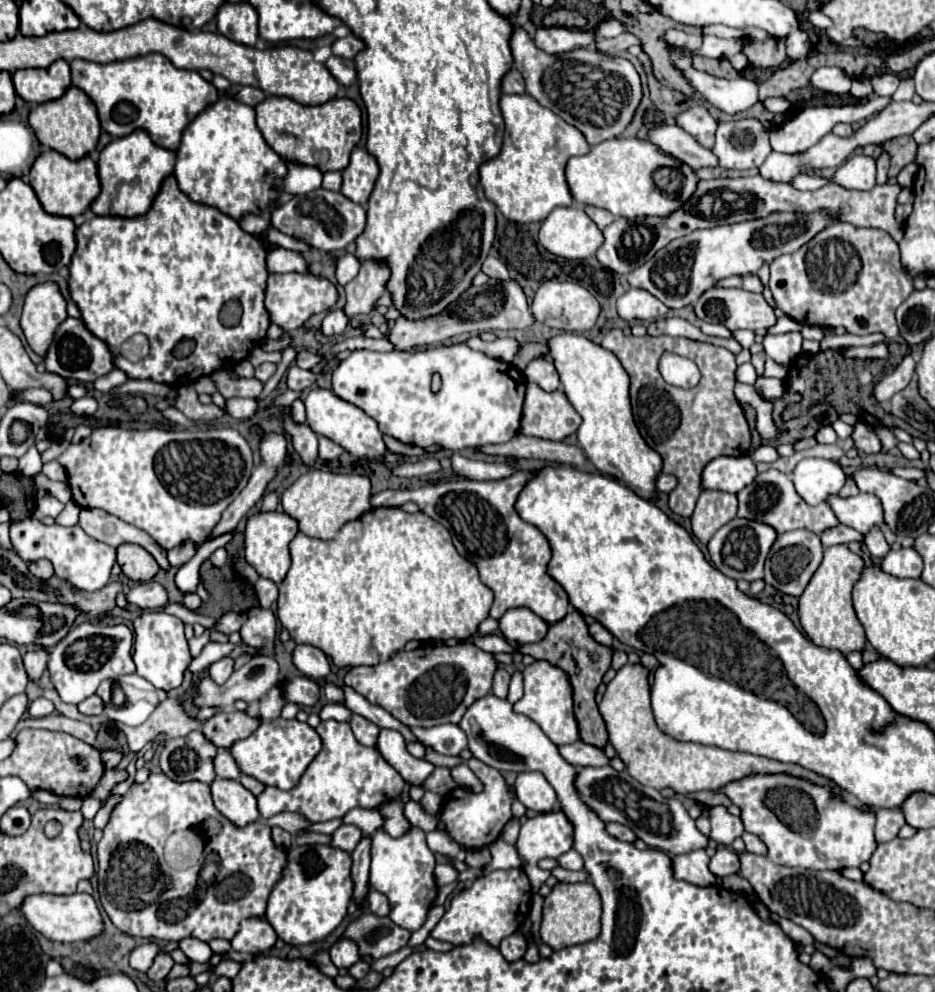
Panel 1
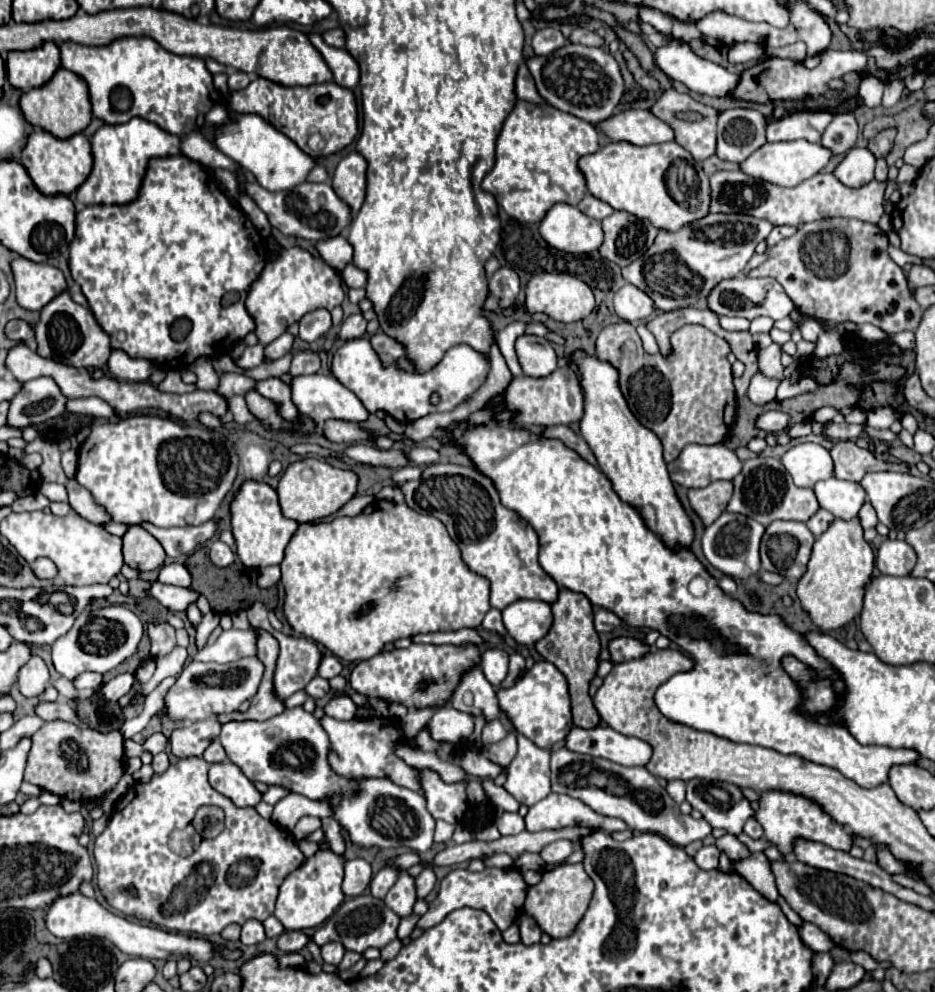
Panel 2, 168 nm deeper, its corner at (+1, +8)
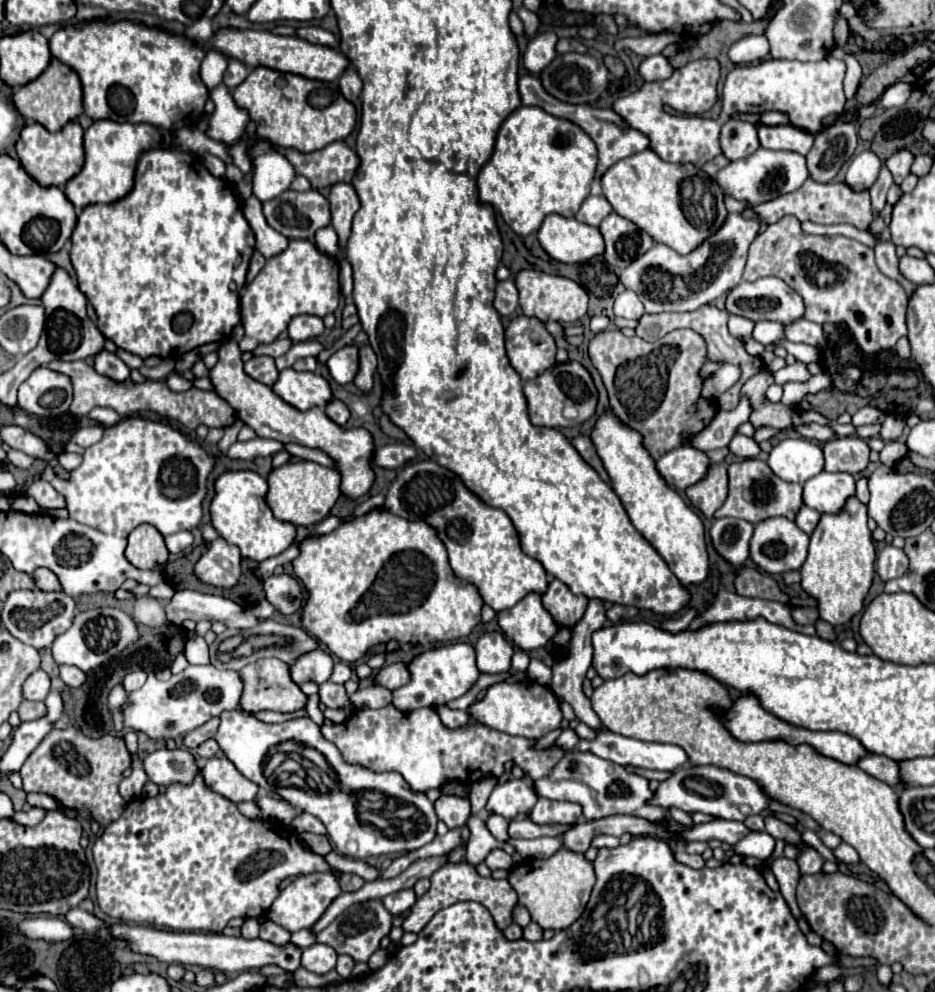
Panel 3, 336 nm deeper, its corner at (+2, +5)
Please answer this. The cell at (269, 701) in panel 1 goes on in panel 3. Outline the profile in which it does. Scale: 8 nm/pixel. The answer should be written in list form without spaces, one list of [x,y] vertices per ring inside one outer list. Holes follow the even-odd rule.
[[[312,650],[312,654],[302,654],[296,658],[294,664],[290,664],[290,678],[298,686],[304,682],[316,682],[322,684],[332,674],[334,660],[326,650]]]

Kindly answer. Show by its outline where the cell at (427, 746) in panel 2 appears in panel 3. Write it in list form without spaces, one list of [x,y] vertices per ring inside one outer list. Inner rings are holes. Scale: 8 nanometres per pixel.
[[[392,704],[380,710],[356,710],[342,724],[326,722],[322,734],[338,746],[348,764],[358,764],[372,772],[398,772],[414,792],[442,788],[448,780],[458,780],[464,786],[470,786],[486,776],[502,776],[508,760],[514,760],[516,766],[530,774],[530,778],[538,780],[548,776],[554,764],[564,756],[564,750],[560,748],[532,750],[530,746],[534,740],[510,736],[484,724],[448,730],[434,708],[420,708],[404,714]]]

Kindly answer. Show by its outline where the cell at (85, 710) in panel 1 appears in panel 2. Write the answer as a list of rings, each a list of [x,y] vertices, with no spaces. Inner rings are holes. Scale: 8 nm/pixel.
[[[123,673],[123,675],[117,675],[115,679],[111,679],[103,689],[101,689],[101,695],[109,701],[117,701],[119,697],[123,697],[125,693],[131,691],[135,683],[135,675],[133,673]]]

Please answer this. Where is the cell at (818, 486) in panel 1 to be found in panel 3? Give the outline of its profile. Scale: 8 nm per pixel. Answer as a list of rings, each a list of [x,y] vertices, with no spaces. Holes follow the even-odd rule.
[[[786,438],[772,448],[768,464],[782,480],[804,484],[824,470],[824,454],[812,440]]]

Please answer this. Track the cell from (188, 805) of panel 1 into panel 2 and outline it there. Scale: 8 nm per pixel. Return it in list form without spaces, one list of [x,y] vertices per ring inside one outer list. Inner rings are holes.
[[[187,757],[171,765],[163,775],[153,775],[149,783],[137,783],[115,805],[113,817],[105,831],[95,839],[93,857],[97,861],[97,881],[107,903],[127,917],[149,921],[161,929],[177,933],[215,935],[229,923],[243,925],[249,919],[267,919],[273,915],[275,899],[283,879],[303,863],[291,833],[275,827],[273,821],[263,819],[253,807],[237,807],[229,797],[215,791],[207,781],[209,763],[203,757]],[[203,805],[217,805],[225,811],[225,829],[213,837],[203,839],[201,845],[187,857],[181,857],[169,849],[169,835],[175,829],[185,829],[195,817],[195,811]],[[195,871],[195,883],[187,883],[187,877]]]

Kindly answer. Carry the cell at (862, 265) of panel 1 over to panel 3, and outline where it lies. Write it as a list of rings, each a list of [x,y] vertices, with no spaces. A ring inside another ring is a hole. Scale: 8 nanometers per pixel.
[[[786,216],[778,224],[768,226],[750,246],[744,280],[762,276],[776,276],[792,286],[804,300],[804,318],[818,324],[846,324],[866,354],[894,348],[898,338],[908,332],[908,294],[896,280],[880,274],[874,250],[858,240],[806,234],[794,216]]]

